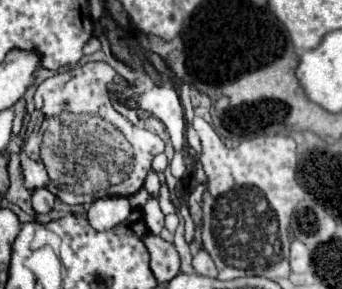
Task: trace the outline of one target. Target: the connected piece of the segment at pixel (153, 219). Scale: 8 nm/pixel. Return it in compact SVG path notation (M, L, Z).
M150 197L148 203L144 205L142 213L144 213L144 221L146 221L146 227L148 227L150 234L159 235L160 231L164 229L165 215L158 207L158 199Z

